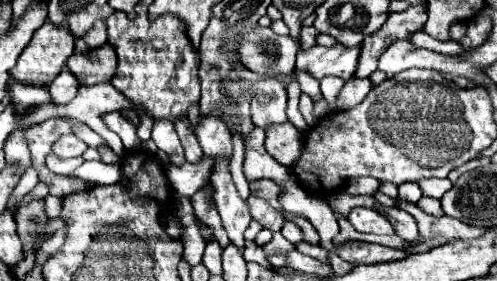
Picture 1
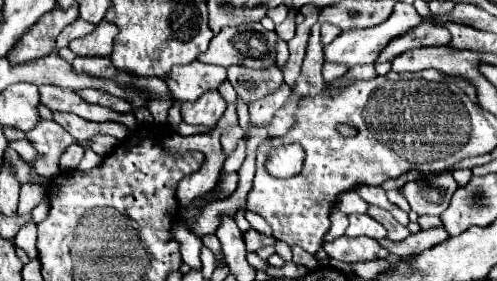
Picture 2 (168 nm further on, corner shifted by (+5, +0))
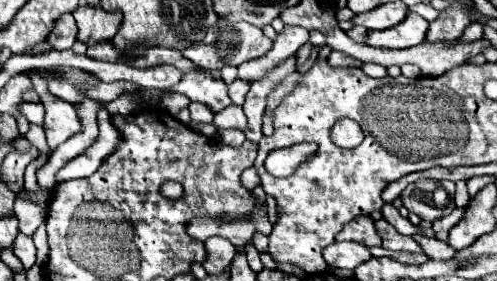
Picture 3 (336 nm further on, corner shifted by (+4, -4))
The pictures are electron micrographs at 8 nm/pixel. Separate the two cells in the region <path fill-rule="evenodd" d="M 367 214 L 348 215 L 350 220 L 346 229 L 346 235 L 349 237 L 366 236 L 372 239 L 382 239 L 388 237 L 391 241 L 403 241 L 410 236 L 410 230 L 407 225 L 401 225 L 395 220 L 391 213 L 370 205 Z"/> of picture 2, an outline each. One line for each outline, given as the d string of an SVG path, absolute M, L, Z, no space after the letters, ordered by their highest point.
M370 205L367 210L368 216L373 217L375 221L378 221L387 229L387 237L391 241L403 241L403 239L407 239L410 236L411 233L408 230L408 226L401 225L401 223L395 220L394 216L391 216L391 213L374 205Z
M351 214L348 219L350 225L345 234L349 237L366 236L376 240L387 237L387 229L367 214Z

